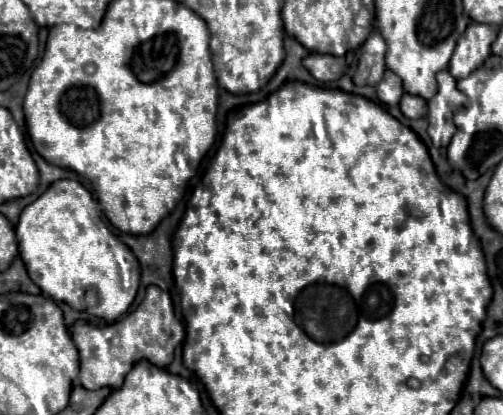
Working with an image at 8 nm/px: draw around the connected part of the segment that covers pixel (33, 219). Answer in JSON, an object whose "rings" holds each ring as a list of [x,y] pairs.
{"rings":[[[54,181],[34,203],[24,207],[16,237],[30,279],[54,301],[82,309],[84,295],[92,289],[98,303],[88,307],[88,313],[106,321],[116,321],[133,303],[140,283],[140,263],[130,247],[110,231],[92,193],[80,181]]]}

